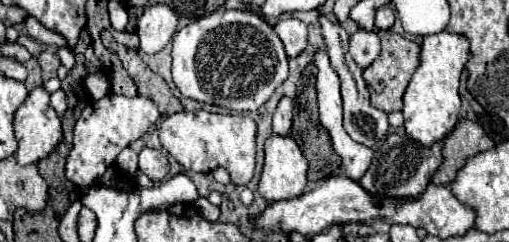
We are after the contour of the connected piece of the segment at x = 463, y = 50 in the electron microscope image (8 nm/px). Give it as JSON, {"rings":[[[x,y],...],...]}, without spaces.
{"rings":[[[439,32],[423,36],[421,42],[421,58],[419,68],[415,70],[405,94],[403,94],[403,116],[407,134],[421,142],[423,146],[431,146],[433,142],[443,140],[459,120],[459,78],[469,58],[469,40],[459,34]]]}

